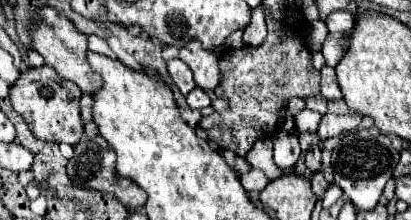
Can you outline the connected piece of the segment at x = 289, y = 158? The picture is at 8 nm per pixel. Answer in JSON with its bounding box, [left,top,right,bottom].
[274,133,302,169]

